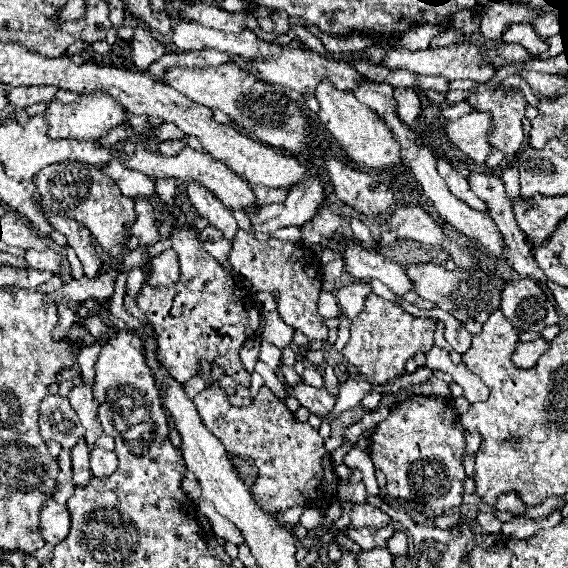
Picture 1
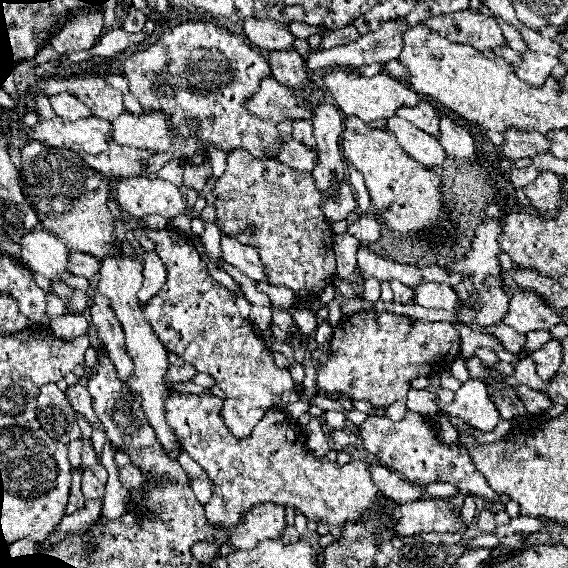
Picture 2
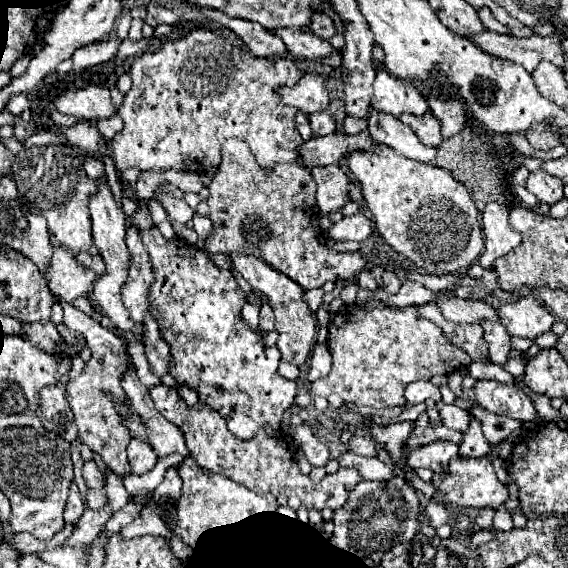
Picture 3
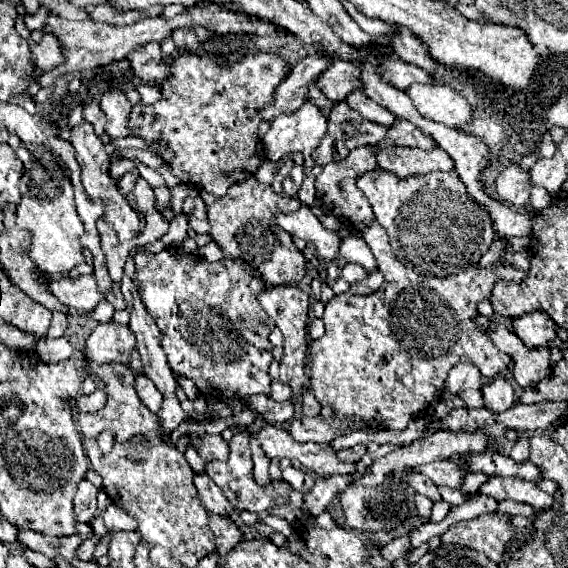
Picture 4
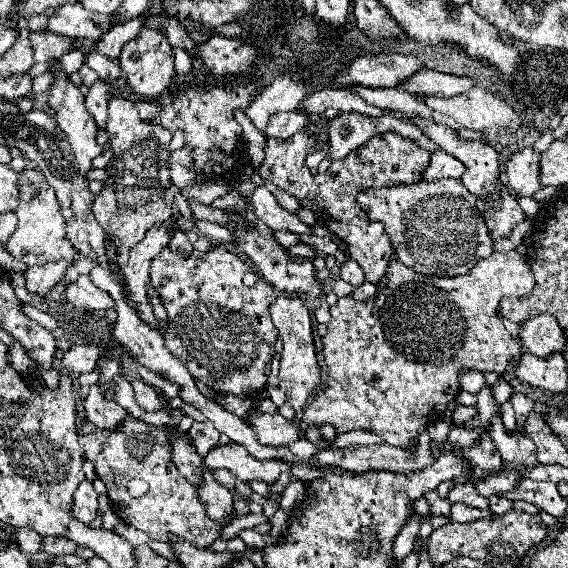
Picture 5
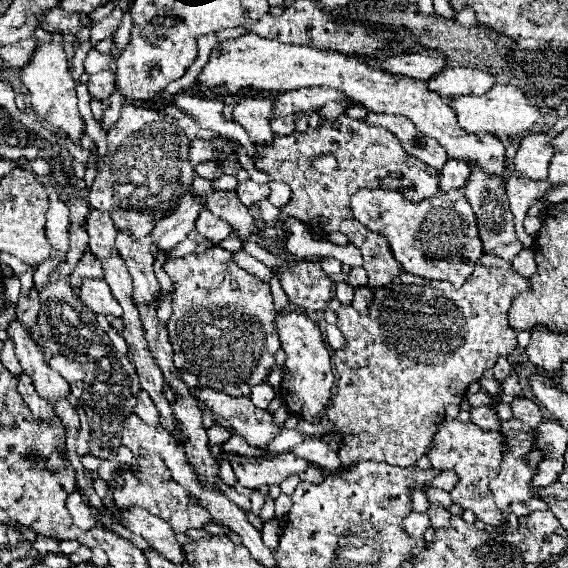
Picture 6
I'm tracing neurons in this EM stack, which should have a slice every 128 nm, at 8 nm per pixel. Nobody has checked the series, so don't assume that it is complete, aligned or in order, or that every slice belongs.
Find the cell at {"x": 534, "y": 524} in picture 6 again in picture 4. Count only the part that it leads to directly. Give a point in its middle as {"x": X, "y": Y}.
{"x": 492, "y": 533}

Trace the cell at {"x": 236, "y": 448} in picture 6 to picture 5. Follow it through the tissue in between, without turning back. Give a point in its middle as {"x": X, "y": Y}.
{"x": 304, "y": 449}

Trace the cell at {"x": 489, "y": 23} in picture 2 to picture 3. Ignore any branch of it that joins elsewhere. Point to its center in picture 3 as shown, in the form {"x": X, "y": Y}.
{"x": 451, "y": 7}

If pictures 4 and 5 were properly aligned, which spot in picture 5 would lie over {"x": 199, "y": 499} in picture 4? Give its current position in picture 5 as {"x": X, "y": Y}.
{"x": 199, "y": 499}

